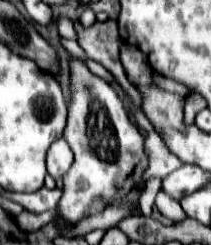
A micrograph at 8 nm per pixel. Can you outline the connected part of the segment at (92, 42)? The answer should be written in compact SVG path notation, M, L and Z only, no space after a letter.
M107 19L105 23L95 23L93 27L85 29L79 23L75 23L77 31L79 31L79 39L77 43L85 49L85 53L99 61L109 73L115 75L115 79L119 81L119 85L127 91L127 95L135 101L135 105L141 107L143 103L143 95L141 91L129 83L127 73L123 69L123 63L119 59L119 47L121 47L121 37L119 37L119 29L117 29L117 21Z

